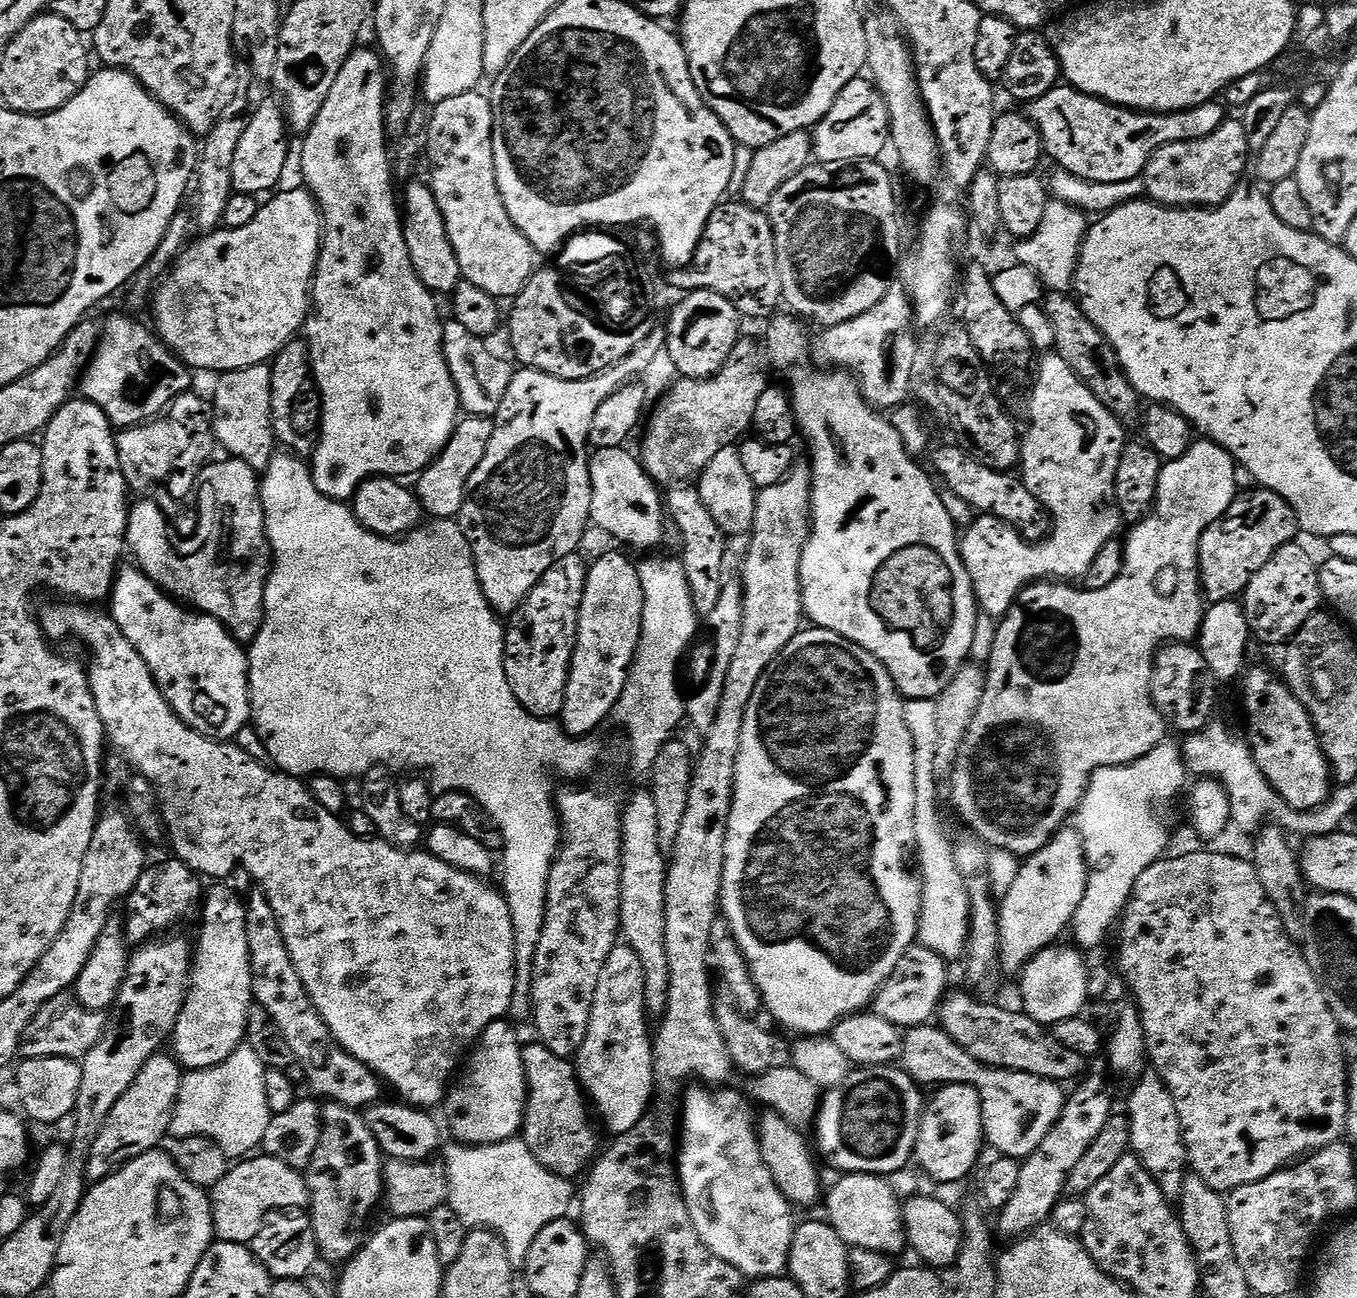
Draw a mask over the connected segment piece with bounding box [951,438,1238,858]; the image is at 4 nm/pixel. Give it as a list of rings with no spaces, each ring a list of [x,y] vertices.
[[[1207,438],[1197,439],[1182,454],[1182,458],[1169,460],[1161,467],[1156,491],[1156,503],[1152,511],[1139,524],[1131,525],[1128,540],[1123,541],[1124,565],[1122,574],[1110,582],[1110,586],[1102,586],[1102,590],[1089,592],[1080,586],[1073,586],[1068,582],[1053,582],[1051,579],[1042,580],[1028,585],[1020,592],[1012,609],[1002,617],[996,628],[996,637],[992,640],[992,653],[986,663],[984,678],[984,693],[982,702],[966,730],[960,750],[956,753],[952,772],[952,808],[960,815],[962,823],[968,827],[967,831],[976,839],[988,845],[989,849],[1001,848],[1012,852],[1017,858],[1033,856],[1052,841],[1052,837],[1069,823],[1070,817],[1079,809],[1088,783],[1099,768],[1114,766],[1115,764],[1129,764],[1154,750],[1166,738],[1166,725],[1160,717],[1160,712],[1152,705],[1152,660],[1165,644],[1173,642],[1192,642],[1200,634],[1203,626],[1206,609],[1206,597],[1200,583],[1200,559],[1198,546],[1202,534],[1218,518],[1230,510],[1236,501],[1238,489],[1234,482],[1234,470],[1237,463],[1222,446]]]

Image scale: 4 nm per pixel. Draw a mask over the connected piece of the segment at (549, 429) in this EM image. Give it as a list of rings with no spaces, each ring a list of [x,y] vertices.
[[[653,330],[625,360],[619,360],[614,367],[608,368],[605,372],[600,372],[598,375],[591,376],[585,380],[554,378],[550,374],[538,371],[536,368],[521,367],[514,372],[509,389],[506,390],[501,406],[494,415],[492,437],[486,446],[486,455],[482,458],[482,462],[478,462],[478,470],[474,470],[474,474],[470,474],[470,482],[468,483],[468,489],[462,502],[462,510],[458,517],[460,532],[464,536],[464,543],[470,546],[472,557],[476,563],[476,573],[478,574],[478,582],[482,586],[482,594],[486,598],[488,605],[492,607],[492,611],[501,617],[511,617],[512,613],[520,609],[520,604],[528,597],[530,590],[534,590],[534,586],[542,578],[542,574],[546,574],[546,570],[550,570],[550,566],[554,566],[554,562],[558,562],[558,558],[571,556],[579,549],[576,547],[579,546],[580,539],[584,536],[584,531],[590,528],[590,517],[592,514],[590,510],[592,483],[590,482],[590,470],[588,469],[588,461],[590,459],[590,445],[588,442],[590,422],[594,419],[594,413],[598,410],[598,406],[602,406],[602,402],[606,402],[606,398],[610,398],[610,394],[614,394],[619,388],[624,387],[625,384],[640,378],[640,375],[655,362],[656,355],[659,352],[661,355],[665,344],[665,337],[661,333],[659,336],[659,331]]]

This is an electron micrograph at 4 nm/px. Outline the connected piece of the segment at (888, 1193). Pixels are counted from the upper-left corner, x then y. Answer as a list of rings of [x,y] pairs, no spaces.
[[[850,1172],[839,1177],[840,1181],[833,1186],[832,1189],[827,1189],[826,1192],[826,1204],[828,1200],[828,1216],[826,1215],[827,1223],[831,1224],[832,1229],[838,1234],[838,1238],[842,1238],[842,1242],[848,1245],[849,1248],[861,1248],[862,1250],[878,1250],[879,1252],[884,1252],[887,1256],[896,1258],[899,1257],[900,1251],[905,1251],[908,1248],[908,1235],[904,1229],[904,1210],[902,1207],[902,1200],[894,1194],[888,1185],[887,1179],[883,1176],[871,1176],[865,1172]]]

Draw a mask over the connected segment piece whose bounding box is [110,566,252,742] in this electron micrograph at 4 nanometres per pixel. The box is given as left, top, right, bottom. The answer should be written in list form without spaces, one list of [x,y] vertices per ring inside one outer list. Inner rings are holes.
[[[124,566],[117,571],[110,597],[111,604],[112,621],[122,630],[130,646],[134,646],[138,654],[142,654],[150,674],[160,687],[160,693],[182,722],[186,722],[203,736],[225,742],[236,738],[244,727],[249,727],[252,718],[252,695],[248,689],[248,653],[245,645],[239,644],[226,630],[226,626],[222,626],[222,622],[169,596],[135,566]]]

